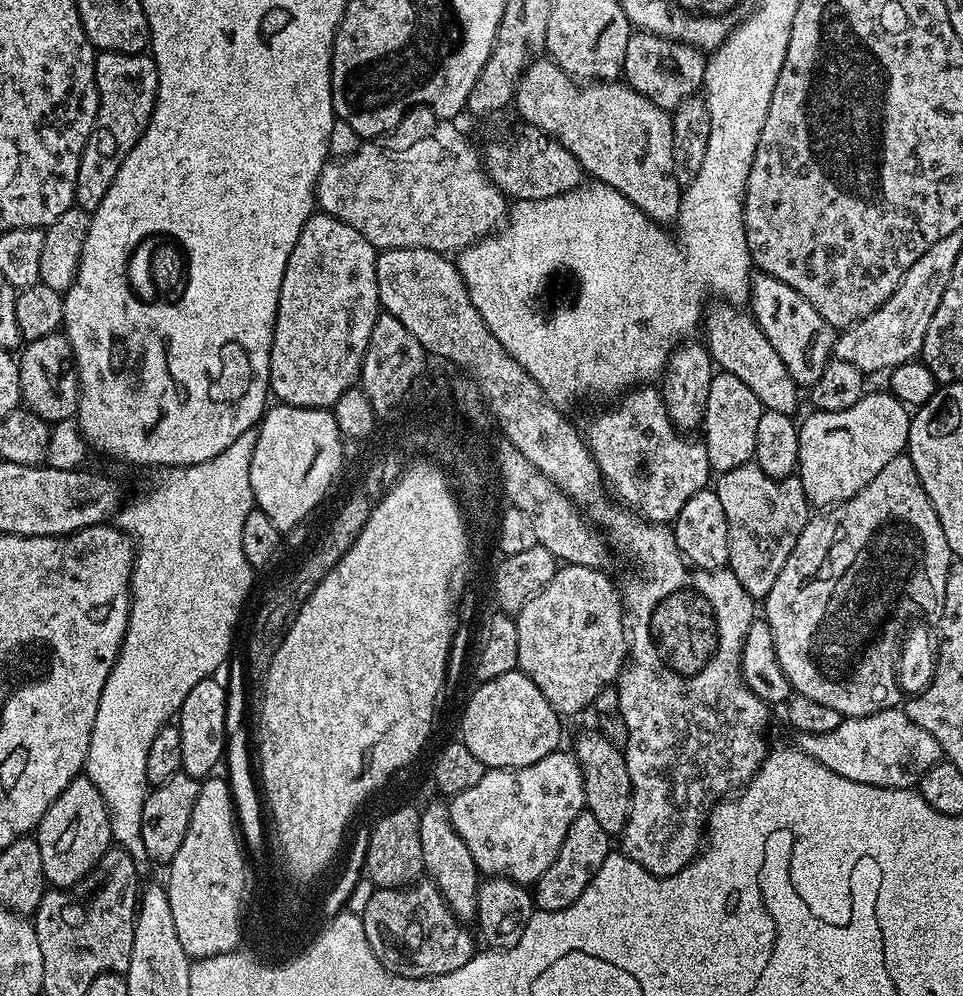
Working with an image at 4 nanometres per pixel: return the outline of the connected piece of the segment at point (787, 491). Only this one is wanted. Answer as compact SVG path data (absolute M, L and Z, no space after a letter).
M754 462L719 473L714 480L714 490L726 513L728 568L753 601L763 601L770 594L770 586L774 586L782 566L786 566L786 558L790 558L798 534L808 525L810 505L806 490L802 490L799 475L775 480Z

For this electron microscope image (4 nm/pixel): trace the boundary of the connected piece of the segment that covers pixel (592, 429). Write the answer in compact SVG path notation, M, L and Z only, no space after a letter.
M637 386L619 397L617 406L613 412L608 412L605 416L600 416L588 429L583 429L582 436L588 445L588 449L592 452L592 457L596 460L596 465L600 471L600 475L604 477L604 483L610 489L617 501L623 504L626 508L631 508L638 516L643 516L646 520L651 520L653 524L668 524L675 521L676 515L682 510L682 506L686 506L686 502L690 502L690 498L696 492L705 491L710 484L710 469L708 459L706 458L706 446L703 439L700 438L685 438L681 433L677 432L676 427L670 422L670 414L666 410L664 400L660 397L659 387L656 386Z

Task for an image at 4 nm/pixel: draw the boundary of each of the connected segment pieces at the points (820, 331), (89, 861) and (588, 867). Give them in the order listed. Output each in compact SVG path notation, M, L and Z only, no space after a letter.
M756 274L753 275L751 286L750 315L752 319L756 321L762 334L766 334L770 346L774 346L774 350L778 353L778 358L782 358L782 366L790 370L790 378L794 378L796 385L811 386L818 380L822 370L826 370L829 360L833 359L837 329L832 328L830 322L826 322L826 318L822 318L822 314L818 314L818 310L814 310L814 306L810 306L810 302L806 302L802 294L798 294L798 290L786 286L786 282L773 276Z
M81 774L58 794L46 814L40 819L40 825L34 830L34 839L38 842L38 850L42 850L42 870L44 879L52 888L73 888L79 880L99 862L112 844L110 818L106 810L106 802L102 802L102 794L94 782L88 780L87 775Z
M587 810L580 812L574 822L570 822L570 830L566 830L566 838L560 849L556 851L554 862L541 874L534 885L534 904L539 911L557 912L566 910L590 886L594 874L598 874L598 866L606 862L610 851L610 834L602 830L598 818Z

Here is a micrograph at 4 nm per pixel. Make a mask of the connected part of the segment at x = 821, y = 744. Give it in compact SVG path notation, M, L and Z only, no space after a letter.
M899 707L887 708L869 716L850 716L830 734L799 733L795 747L814 758L826 770L850 778L850 782L873 784L879 788L912 788L919 785L922 774L942 759L938 742L922 726L910 722Z

